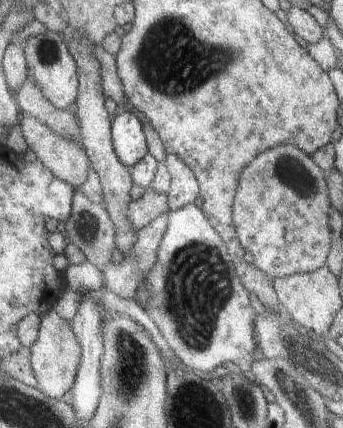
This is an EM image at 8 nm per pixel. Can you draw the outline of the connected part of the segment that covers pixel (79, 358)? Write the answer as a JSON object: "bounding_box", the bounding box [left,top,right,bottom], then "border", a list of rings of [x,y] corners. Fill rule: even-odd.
{"bounding_box":[31,311,83,400],"border":[[[55,311],[41,315],[41,323],[38,338],[31,346],[31,363],[42,389],[50,398],[62,400],[68,390],[72,390],[78,368],[83,361],[82,348],[78,344],[76,333],[72,332],[70,322],[62,318]]]}

